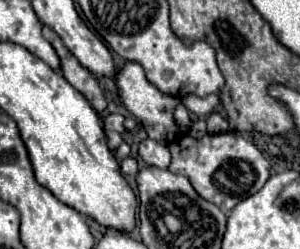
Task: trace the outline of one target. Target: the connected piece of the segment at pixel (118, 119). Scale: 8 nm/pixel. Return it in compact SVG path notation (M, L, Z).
M110 114L110 116L104 120L104 130L116 130L116 132L124 134L126 132L126 128L124 128L124 116L120 116L120 114Z

